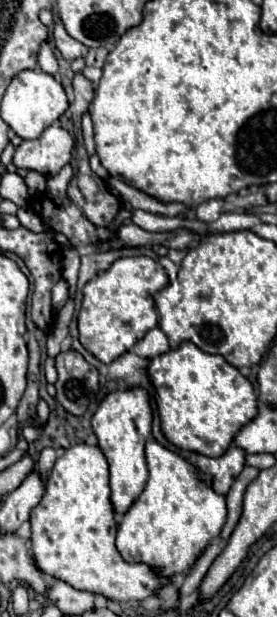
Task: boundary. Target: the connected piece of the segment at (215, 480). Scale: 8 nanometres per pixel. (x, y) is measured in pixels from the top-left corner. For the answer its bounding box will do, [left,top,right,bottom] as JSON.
[194,445,244,495]

